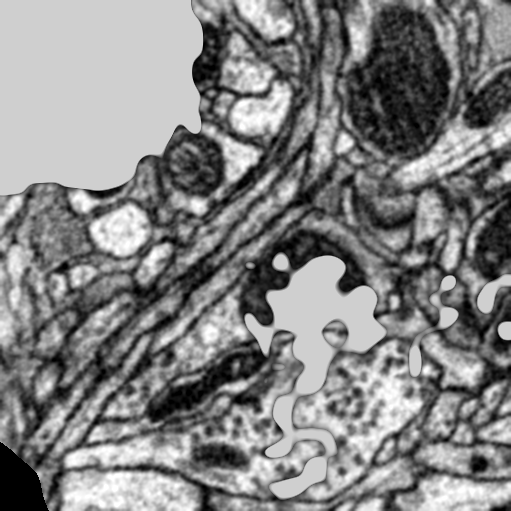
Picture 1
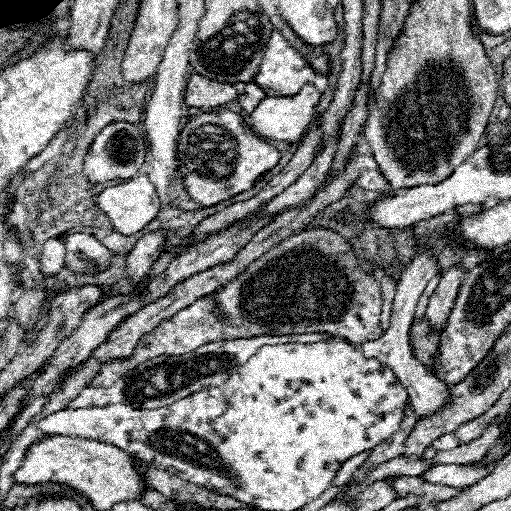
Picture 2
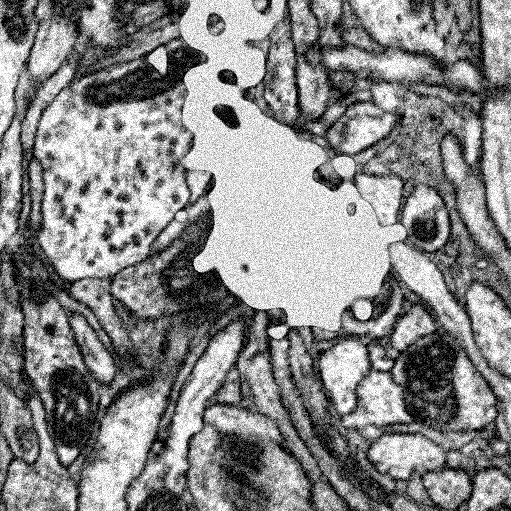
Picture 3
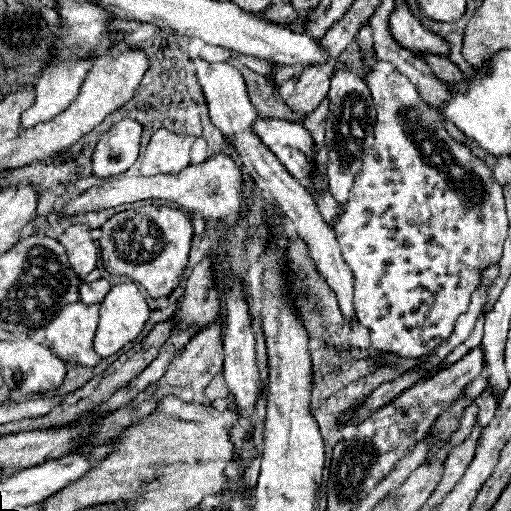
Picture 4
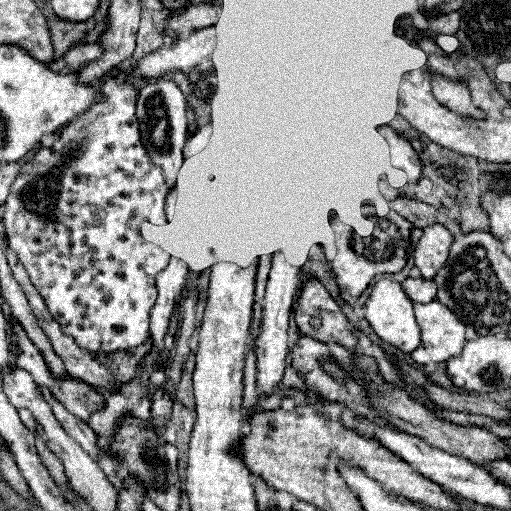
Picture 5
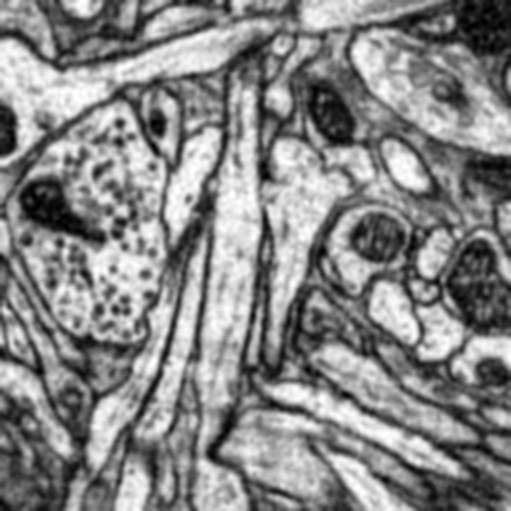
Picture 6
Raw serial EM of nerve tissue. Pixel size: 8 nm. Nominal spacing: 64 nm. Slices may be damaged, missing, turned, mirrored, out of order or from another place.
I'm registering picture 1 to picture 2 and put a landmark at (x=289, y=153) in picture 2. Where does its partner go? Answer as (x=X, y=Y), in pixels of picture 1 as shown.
(x=270, y=149)

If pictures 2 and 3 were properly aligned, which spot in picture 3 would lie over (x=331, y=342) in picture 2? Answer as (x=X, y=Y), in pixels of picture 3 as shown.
(x=141, y=254)

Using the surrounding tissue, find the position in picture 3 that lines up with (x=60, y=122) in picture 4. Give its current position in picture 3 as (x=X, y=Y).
(x=489, y=224)

